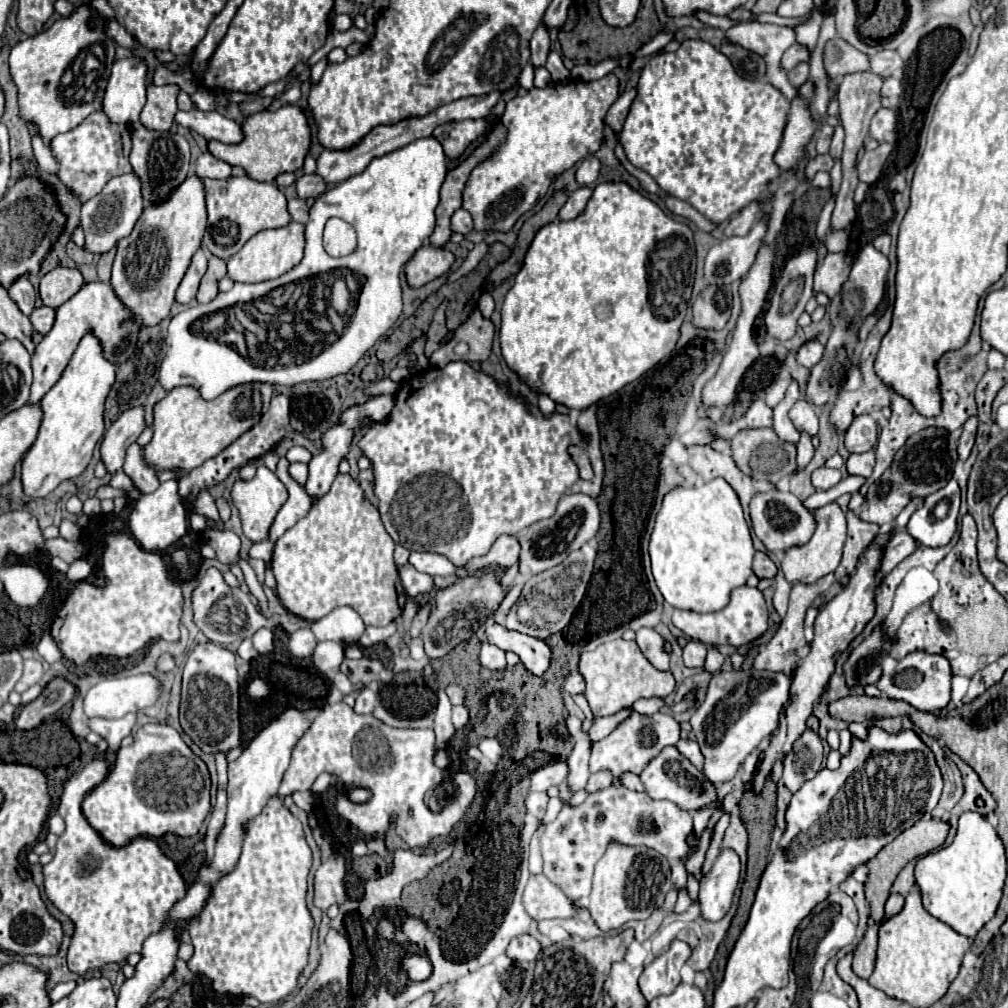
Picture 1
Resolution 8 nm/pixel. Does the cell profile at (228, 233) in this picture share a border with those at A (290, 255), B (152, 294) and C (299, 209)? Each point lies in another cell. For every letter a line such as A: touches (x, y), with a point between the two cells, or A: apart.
A: touches (254, 235)
B: touches (206, 212)
C: touches (288, 210)

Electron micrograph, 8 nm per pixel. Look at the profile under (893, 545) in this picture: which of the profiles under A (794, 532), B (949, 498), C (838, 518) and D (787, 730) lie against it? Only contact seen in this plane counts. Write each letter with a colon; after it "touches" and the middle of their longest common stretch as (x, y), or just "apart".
A: apart
B: touches (911, 537)
C: apart
D: touches (878, 564)

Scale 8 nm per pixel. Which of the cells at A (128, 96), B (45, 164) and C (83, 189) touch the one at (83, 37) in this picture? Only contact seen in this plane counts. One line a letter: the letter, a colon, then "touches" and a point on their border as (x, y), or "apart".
A: touches (108, 82)
B: touches (39, 130)
C: touches (74, 127)

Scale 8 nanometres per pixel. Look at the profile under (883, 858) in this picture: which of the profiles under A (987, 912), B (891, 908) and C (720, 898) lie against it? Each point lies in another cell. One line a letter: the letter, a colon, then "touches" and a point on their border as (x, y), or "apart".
A: touches (929, 851)
B: touches (884, 906)
C: apart

